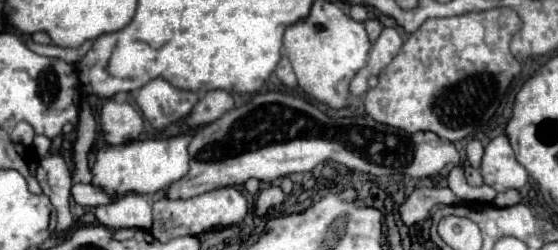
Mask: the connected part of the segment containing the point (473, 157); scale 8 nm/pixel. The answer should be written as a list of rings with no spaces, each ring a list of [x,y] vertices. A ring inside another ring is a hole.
[[[471,140],[467,144],[467,160],[473,168],[479,168],[481,164],[481,156],[483,156],[483,144],[479,140]]]

